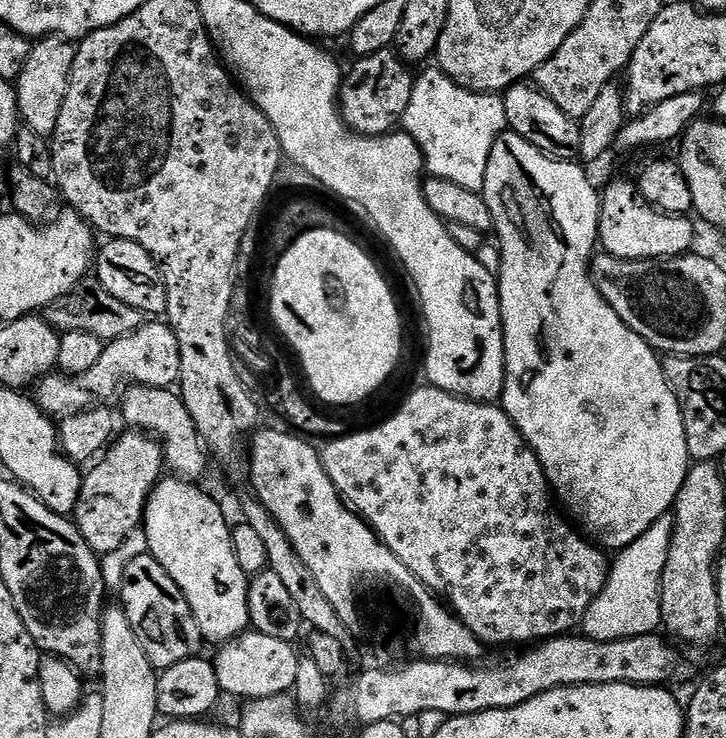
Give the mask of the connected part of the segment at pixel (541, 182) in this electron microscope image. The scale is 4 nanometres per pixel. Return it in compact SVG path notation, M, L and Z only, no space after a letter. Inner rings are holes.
M505 130L502 135L496 139L494 142L494 150L490 150L490 162L486 162L486 182L484 183L482 195L486 202L486 206L492 211L492 227L494 229L494 236L497 236L495 239L498 241L498 247L500 249L500 270L498 273L498 283L500 285L500 325L504 327L504 395L502 397L502 407L506 415L514 422L514 426L522 434L522 438L534 450L534 454L538 458L538 462L546 474L551 491L558 497L559 503L561 505L564 503L565 506L584 523L585 529L583 528L583 531L587 533L599 547L605 550L619 550L626 546L630 546L638 538L642 538L642 534L646 534L646 530L650 530L650 526L654 526L654 522L658 522L658 518L667 516L673 511L678 494L682 490L682 482L688 477L690 457L688 455L688 447L686 446L684 416L680 413L680 403L677 402L676 395L672 392L672 387L669 386L668 379L664 376L664 365L661 357L658 355L656 349L647 344L636 331L630 326L626 326L626 322L622 322L622 318L618 318L618 314L614 314L614 310L606 302L606 298L602 298L602 294L592 285L590 265L592 263L592 257L597 251L600 238L601 193L598 191L598 188L592 185L591 178L588 177L578 165L579 163L570 160L555 160L553 156L548 156L542 150L538 150L538 146L526 142L526 138L522 138L519 134L511 130Z

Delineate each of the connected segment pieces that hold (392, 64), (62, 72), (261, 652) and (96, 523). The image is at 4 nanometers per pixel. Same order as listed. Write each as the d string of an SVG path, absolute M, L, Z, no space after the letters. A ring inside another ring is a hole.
M387 48L369 56L359 57L352 69L347 69L338 93L340 115L353 132L361 136L386 136L403 121L406 106L410 106L414 72L399 52Z
M61 35L46 36L33 43L26 70L22 70L22 74L14 81L20 118L30 130L49 138L54 134L54 126L58 126L58 114L62 114L62 102L66 102L76 49L77 45L73 41Z
M249 630L229 640L217 651L220 653L214 656L221 693L245 696L245 701L248 702L291 693L301 658L301 653L296 652L296 647L291 640L270 638L270 634L255 630Z
M139 430L125 433L125 436L117 435L111 447L87 469L89 472L80 486L74 523L82 538L98 554L116 550L132 530L141 527L148 496L162 479L160 471L166 468L163 447L149 433Z

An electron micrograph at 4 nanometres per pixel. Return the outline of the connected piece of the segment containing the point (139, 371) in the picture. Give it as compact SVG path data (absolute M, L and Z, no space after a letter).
M146 322L129 336L107 341L102 358L98 358L98 362L94 362L94 366L90 366L90 370L86 370L86 374L81 376L49 374L45 376L35 389L37 392L34 392L34 399L49 416L63 418L112 402L108 400L114 399L113 401L115 401L118 389L125 382L172 388L179 379L180 347L174 330L164 322Z

